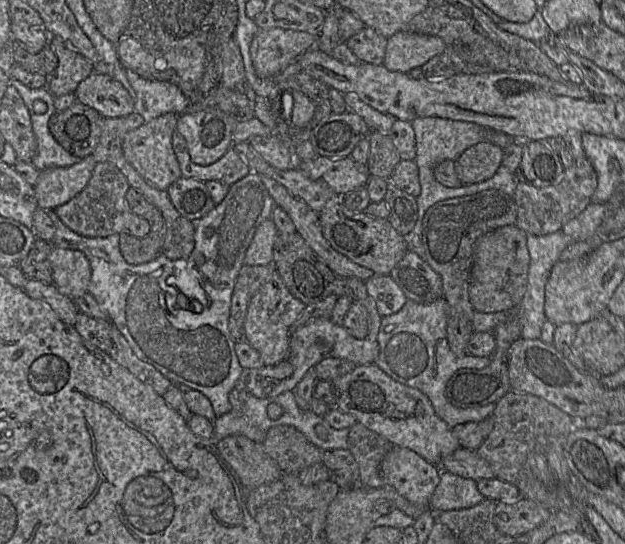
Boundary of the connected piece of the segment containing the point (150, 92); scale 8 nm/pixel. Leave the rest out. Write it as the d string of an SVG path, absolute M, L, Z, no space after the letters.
M124 68L126 77L135 90L134 112L148 122L166 113L182 114L190 105L186 94L173 82L144 78Z

